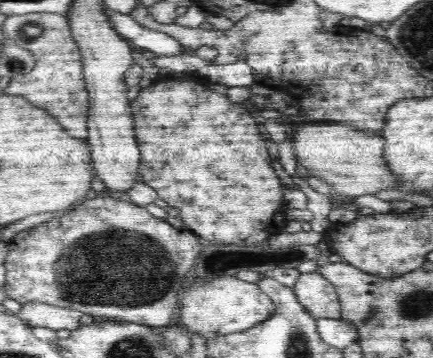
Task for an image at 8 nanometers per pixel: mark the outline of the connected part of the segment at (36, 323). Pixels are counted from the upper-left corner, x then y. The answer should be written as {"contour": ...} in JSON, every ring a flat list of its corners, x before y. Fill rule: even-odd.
{"contour":[[39,302,21,304,18,316,32,328,48,327,55,331,69,329,72,332,85,322,80,311]]}

